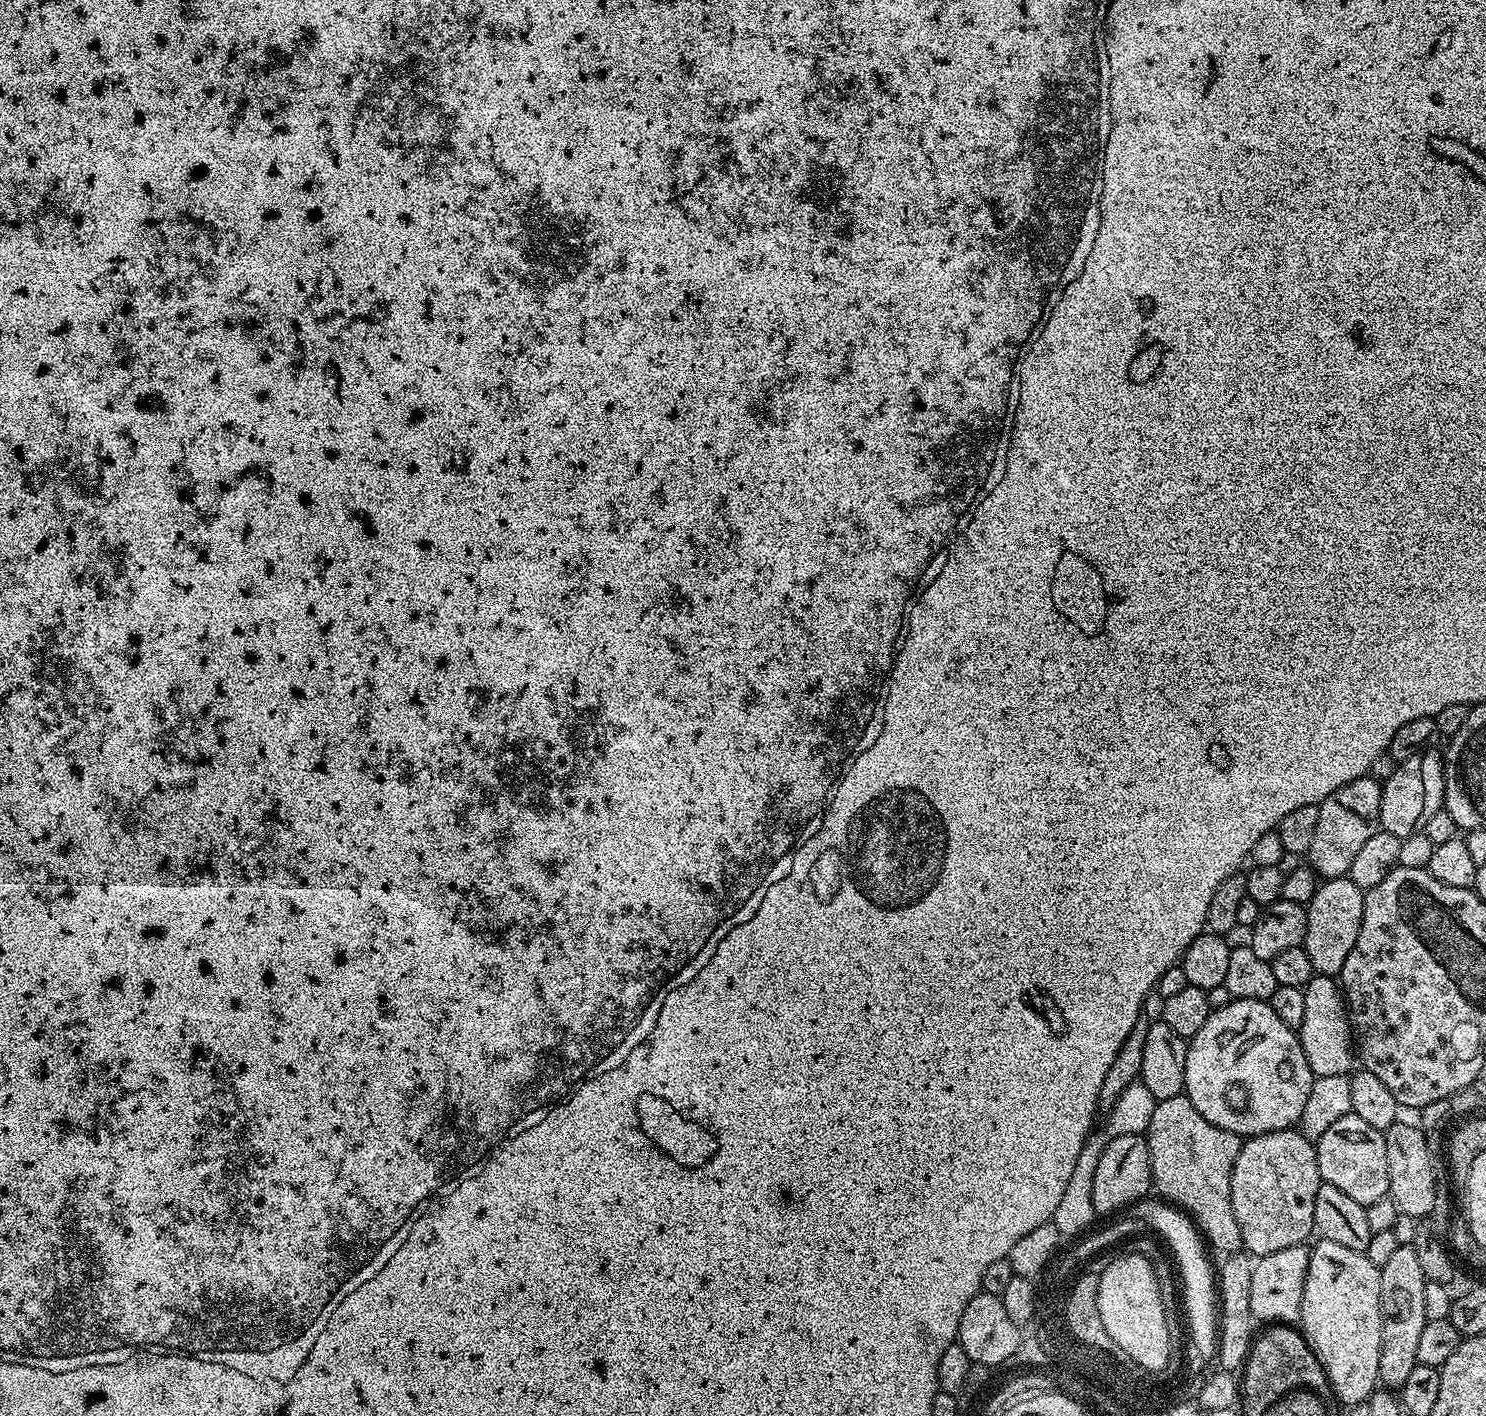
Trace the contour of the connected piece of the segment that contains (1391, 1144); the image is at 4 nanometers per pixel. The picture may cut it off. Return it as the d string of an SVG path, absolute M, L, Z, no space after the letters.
M1397 1122L1384 1133L1388 1195L1396 1204L1397 1213L1417 1218L1431 1217L1436 1208L1436 1172L1432 1169L1432 1152L1428 1149L1429 1133L1419 1123Z

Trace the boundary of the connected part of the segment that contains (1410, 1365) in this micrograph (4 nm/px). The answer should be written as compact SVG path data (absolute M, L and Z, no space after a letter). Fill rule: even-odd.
M1402 1244L1388 1259L1386 1266L1379 1268L1378 1298L1382 1318L1382 1342L1378 1354L1379 1383L1388 1390L1399 1390L1406 1382L1410 1370L1414 1370L1418 1358L1418 1341L1426 1318L1425 1277L1419 1266L1418 1254L1412 1244Z

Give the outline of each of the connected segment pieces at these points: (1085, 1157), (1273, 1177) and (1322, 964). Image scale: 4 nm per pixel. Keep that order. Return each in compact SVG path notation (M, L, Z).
M1135 1082L1126 1086L1111 1101L1108 1117L1104 1125L1097 1127L1089 1135L1082 1146L1082 1154L1078 1154L1078 1162L1074 1162L1074 1174L1070 1174L1070 1182L1066 1182L1066 1190L1062 1190L1062 1202L1058 1202L1058 1210L1054 1210L1051 1223L1060 1231L1061 1237L1079 1237L1087 1233L1093 1227L1092 1219L1097 1219L1097 1212L1094 1210L1092 1191L1094 1190L1094 1170L1098 1170L1098 1158L1102 1158L1102 1150L1114 1138L1122 1134L1134 1134L1135 1136L1147 1133L1150 1126L1150 1114L1154 1114L1155 1098L1146 1090L1142 1083Z
M1291 1127L1247 1137L1240 1145L1240 1153L1234 1162L1230 1178L1234 1218L1238 1218L1238 1230L1244 1243L1243 1251L1253 1252L1253 1257L1259 1258L1274 1254L1274 1250L1286 1250L1286 1246L1305 1243L1309 1239L1307 1236L1314 1232L1314 1198L1321 1183L1315 1143L1303 1131Z
M1347 878L1325 879L1319 885L1314 898L1307 905L1308 921L1304 935L1304 953L1310 958L1313 973L1328 978L1339 977L1342 966L1354 950L1354 942L1358 938L1362 914L1364 913L1364 892L1356 883Z

